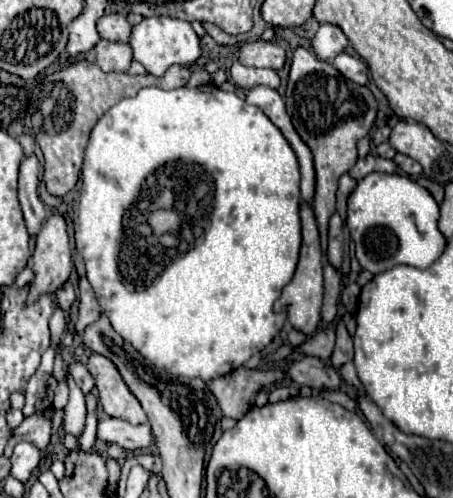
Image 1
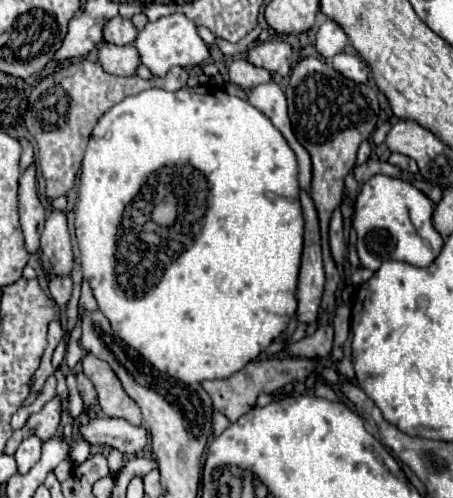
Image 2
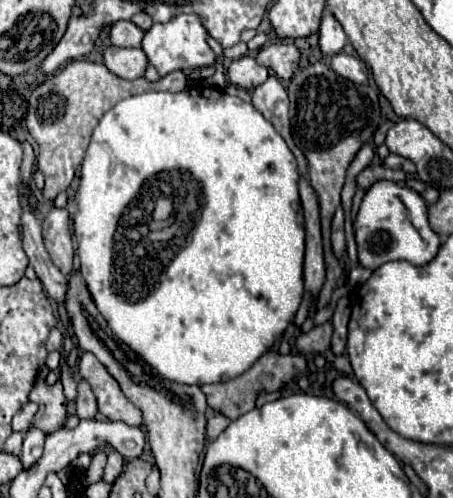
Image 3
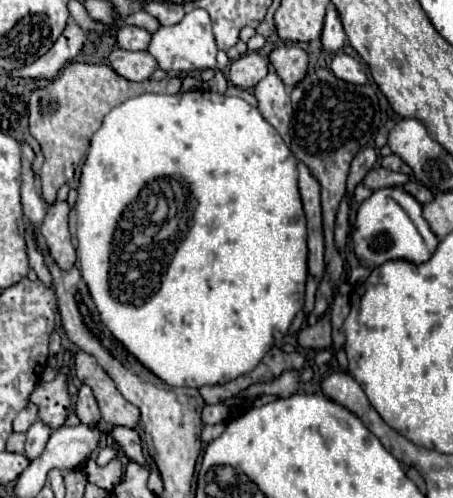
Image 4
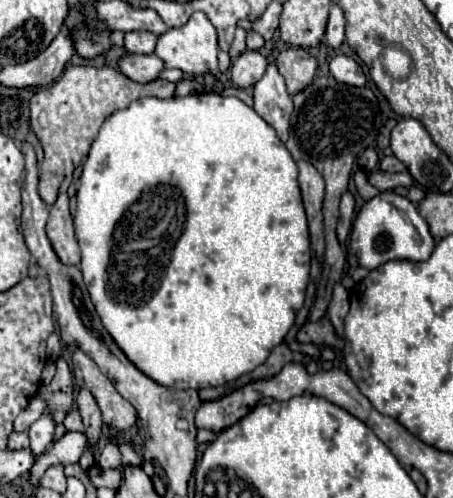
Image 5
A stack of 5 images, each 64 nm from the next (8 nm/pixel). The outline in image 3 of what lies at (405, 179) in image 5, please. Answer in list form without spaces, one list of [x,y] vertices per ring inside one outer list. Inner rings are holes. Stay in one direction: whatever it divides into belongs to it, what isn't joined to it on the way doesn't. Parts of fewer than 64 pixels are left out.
[[[370,164],[368,168],[364,168],[356,182],[358,182],[358,188],[368,188],[372,182],[380,180],[380,178],[386,178],[386,180],[394,180],[394,182],[404,182],[404,172],[402,170],[392,170],[392,168],[386,168],[384,164]]]

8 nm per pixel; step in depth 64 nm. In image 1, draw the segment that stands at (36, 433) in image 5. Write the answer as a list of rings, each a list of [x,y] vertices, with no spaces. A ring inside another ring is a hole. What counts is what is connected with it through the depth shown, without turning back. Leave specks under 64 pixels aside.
[[[18,442],[10,460],[12,460],[10,474],[20,482],[28,482],[32,472],[38,468],[40,450],[30,442]]]

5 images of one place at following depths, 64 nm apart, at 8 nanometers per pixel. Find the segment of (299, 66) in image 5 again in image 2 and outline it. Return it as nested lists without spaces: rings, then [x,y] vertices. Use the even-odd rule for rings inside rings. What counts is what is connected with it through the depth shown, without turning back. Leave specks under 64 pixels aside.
[[[268,40],[268,42],[258,42],[254,48],[250,48],[246,60],[254,66],[286,76],[290,72],[290,56],[292,56],[290,44],[280,42],[280,40],[276,42]]]

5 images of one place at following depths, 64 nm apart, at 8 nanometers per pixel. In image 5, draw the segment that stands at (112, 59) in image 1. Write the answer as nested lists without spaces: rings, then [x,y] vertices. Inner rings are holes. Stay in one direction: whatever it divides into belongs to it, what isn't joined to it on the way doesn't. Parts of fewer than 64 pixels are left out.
[[[124,54],[118,58],[118,70],[134,82],[152,82],[162,68],[164,62],[154,54]]]

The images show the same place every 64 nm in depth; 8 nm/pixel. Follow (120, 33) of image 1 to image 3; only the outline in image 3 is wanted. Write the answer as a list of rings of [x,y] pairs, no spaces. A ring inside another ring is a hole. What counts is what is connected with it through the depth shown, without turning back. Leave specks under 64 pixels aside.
[[[120,20],[110,26],[110,42],[114,46],[124,46],[124,48],[138,48],[142,42],[144,32],[130,20]]]

